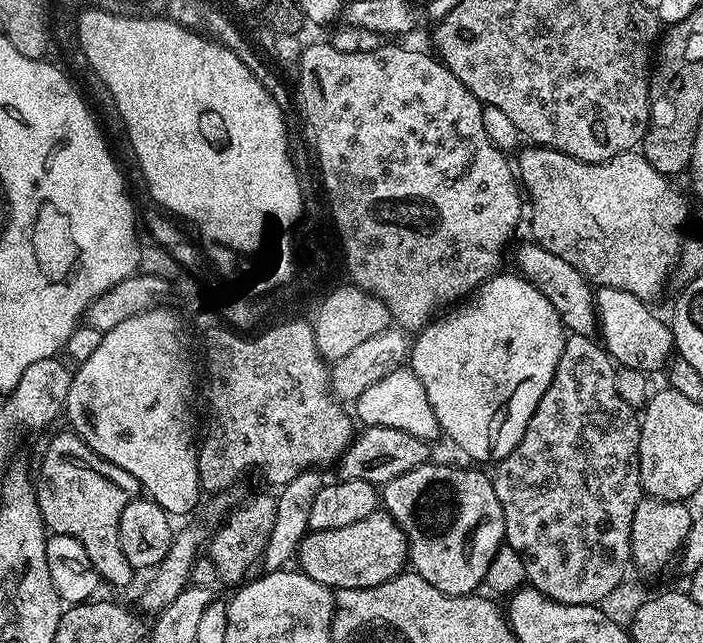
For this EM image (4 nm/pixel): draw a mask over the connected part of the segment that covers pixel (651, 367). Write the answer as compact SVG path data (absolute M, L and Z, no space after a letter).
M597 287L596 323L603 349L622 368L636 368L639 372L653 374L669 363L674 352L672 330L651 312L649 305L626 290Z

